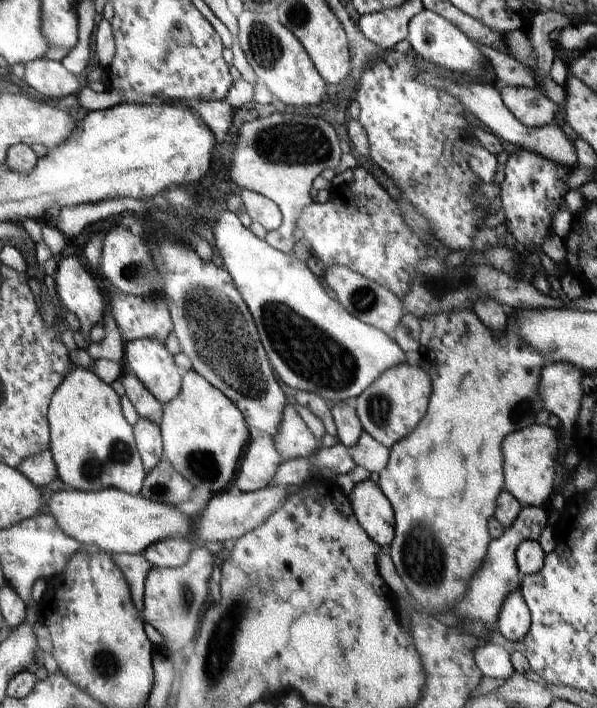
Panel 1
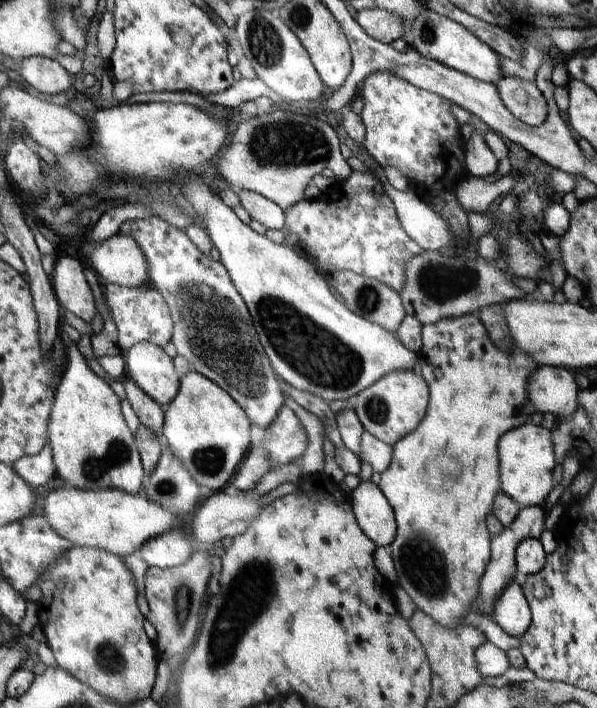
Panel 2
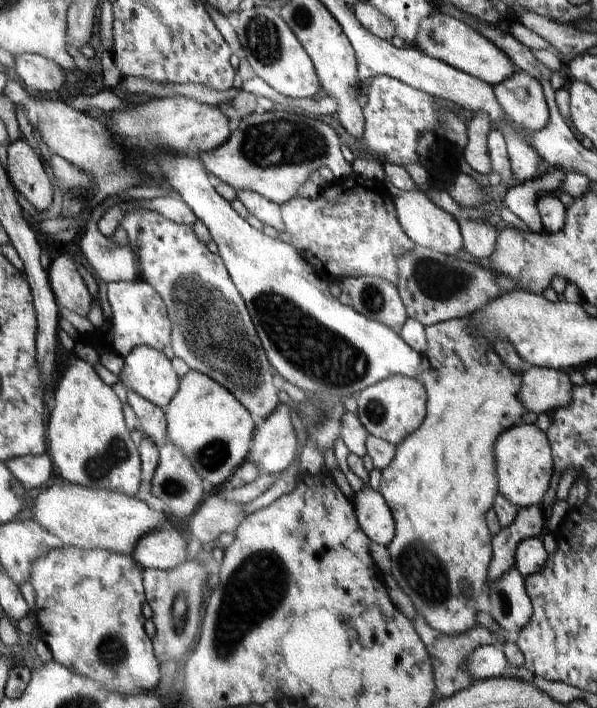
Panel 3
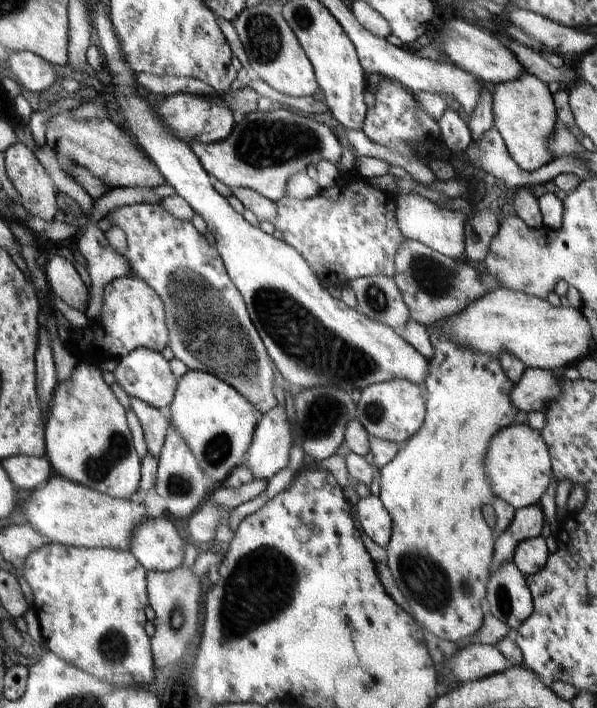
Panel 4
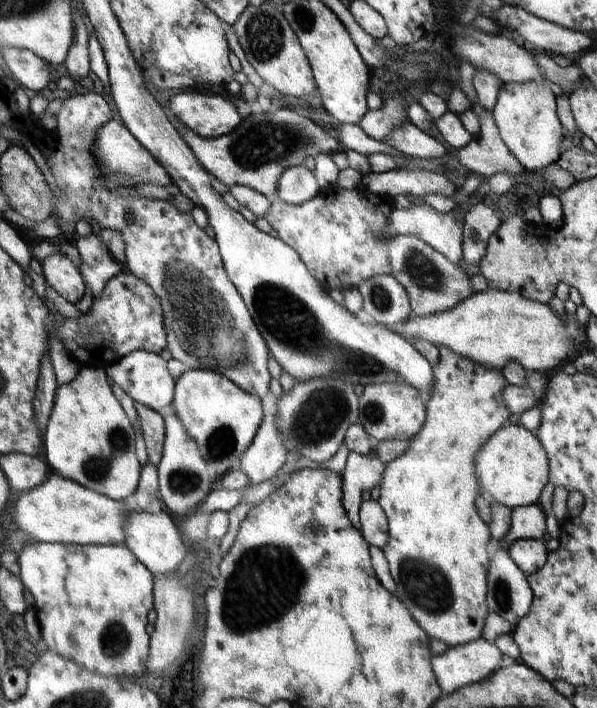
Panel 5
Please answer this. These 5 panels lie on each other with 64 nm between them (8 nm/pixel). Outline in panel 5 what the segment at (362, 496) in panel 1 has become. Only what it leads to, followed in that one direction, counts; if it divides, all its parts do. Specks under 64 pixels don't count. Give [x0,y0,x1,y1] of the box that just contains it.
[359,499,389,549]

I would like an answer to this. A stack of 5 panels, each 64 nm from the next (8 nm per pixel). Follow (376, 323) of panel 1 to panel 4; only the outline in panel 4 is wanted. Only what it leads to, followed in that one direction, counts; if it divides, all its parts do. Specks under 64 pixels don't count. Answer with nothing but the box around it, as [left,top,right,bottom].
[344,275,409,331]

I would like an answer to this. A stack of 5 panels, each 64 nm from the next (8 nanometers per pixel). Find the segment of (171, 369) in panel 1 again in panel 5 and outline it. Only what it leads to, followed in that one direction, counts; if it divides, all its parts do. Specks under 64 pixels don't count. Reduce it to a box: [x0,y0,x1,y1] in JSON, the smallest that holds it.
[105,350,175,413]

